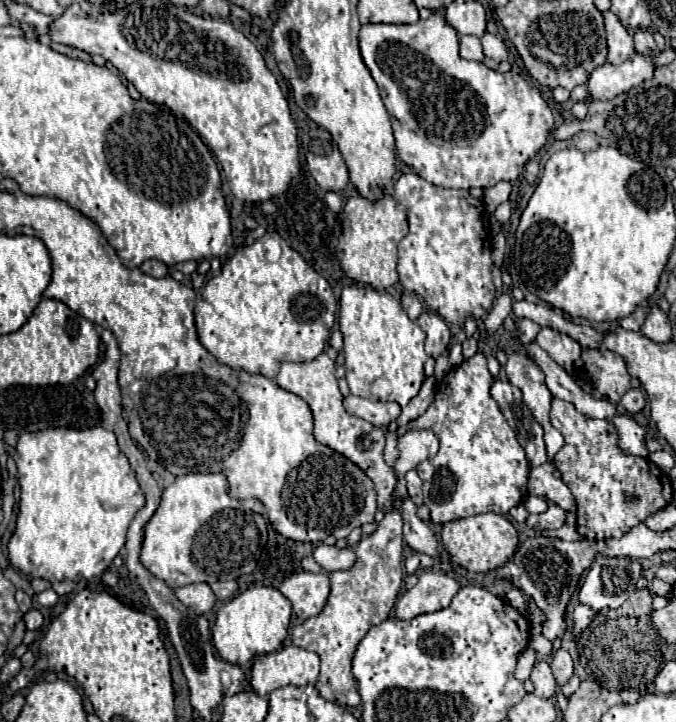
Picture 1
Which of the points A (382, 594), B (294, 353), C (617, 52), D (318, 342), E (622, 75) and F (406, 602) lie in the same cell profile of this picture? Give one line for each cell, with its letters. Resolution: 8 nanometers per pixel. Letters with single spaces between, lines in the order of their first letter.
A
B D
C
E
F

